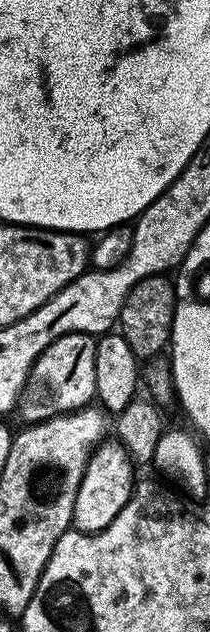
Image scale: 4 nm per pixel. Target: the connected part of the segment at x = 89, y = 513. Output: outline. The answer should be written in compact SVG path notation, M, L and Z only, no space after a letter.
M105 441L101 443L90 457L90 461L86 465L86 473L82 473L82 485L78 485L78 497L74 497L72 522L75 530L91 533L106 529L106 525L110 525L114 521L114 517L118 517L118 513L122 513L126 501L130 501L132 488L138 482L135 470L137 471L137 468L134 466L132 458L128 456L126 449L119 441Z

